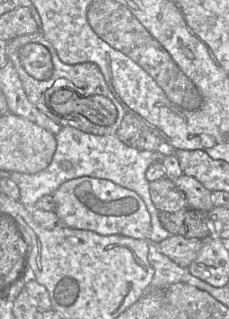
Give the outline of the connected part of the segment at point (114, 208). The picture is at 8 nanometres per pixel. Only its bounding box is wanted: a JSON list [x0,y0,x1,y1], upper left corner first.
[53,176,151,241]

